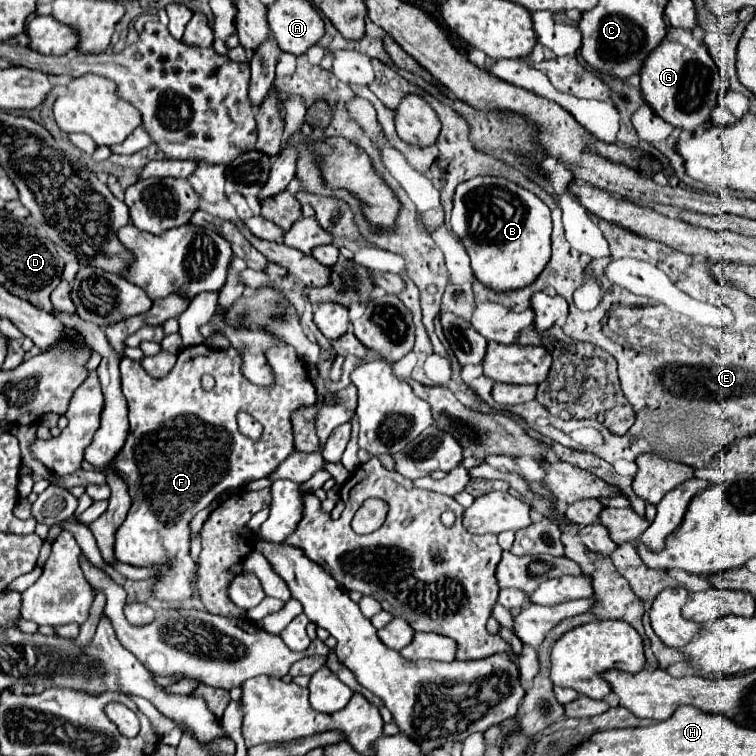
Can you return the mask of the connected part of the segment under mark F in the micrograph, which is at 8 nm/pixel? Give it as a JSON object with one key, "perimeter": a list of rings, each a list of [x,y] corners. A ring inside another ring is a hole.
{"perimeter":[[[207,345],[187,347],[187,351],[181,351],[177,355],[175,367],[161,379],[151,377],[141,367],[139,361],[127,357],[121,359],[119,367],[121,367],[123,393],[129,405],[131,433],[125,441],[125,447],[115,457],[115,469],[129,485],[129,495],[133,497],[133,505],[127,513],[127,519],[121,523],[121,527],[115,533],[115,557],[121,563],[139,565],[139,567],[149,567],[155,563],[173,563],[173,567],[157,579],[155,597],[159,599],[185,601],[191,597],[197,579],[197,569],[193,559],[189,557],[189,521],[195,517],[195,513],[205,509],[225,489],[237,489],[249,481],[267,477],[281,461],[285,461],[295,451],[291,415],[301,407],[313,405],[317,401],[317,393],[309,379],[305,361],[299,359],[299,355],[291,345],[269,348],[266,358],[275,375],[275,384],[271,387],[251,385],[251,381],[243,377],[241,357],[235,347],[223,351],[209,349]],[[203,373],[209,373],[215,379],[215,387],[209,393],[205,393],[201,387]],[[239,411],[251,413],[263,425],[261,439],[267,439],[267,431],[269,431],[269,441],[261,441],[261,439],[253,441],[245,437],[239,431],[235,419]]]}

